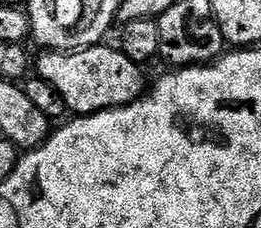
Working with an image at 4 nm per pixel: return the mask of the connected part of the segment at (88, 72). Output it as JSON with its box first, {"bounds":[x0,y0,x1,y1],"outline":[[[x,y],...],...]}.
{"bounds":[34,43,144,115],"outline":[[[100,43],[88,49],[77,49],[73,53],[43,51],[38,54],[39,62],[34,62],[34,72],[47,81],[65,99],[68,110],[75,115],[100,113],[106,109],[125,107],[144,96],[144,70],[133,59],[126,57],[118,47]]]}

